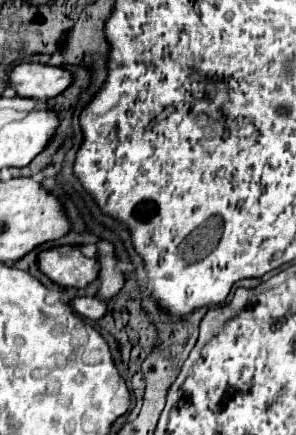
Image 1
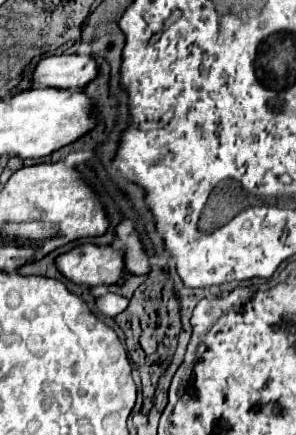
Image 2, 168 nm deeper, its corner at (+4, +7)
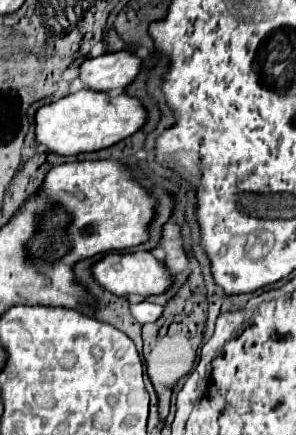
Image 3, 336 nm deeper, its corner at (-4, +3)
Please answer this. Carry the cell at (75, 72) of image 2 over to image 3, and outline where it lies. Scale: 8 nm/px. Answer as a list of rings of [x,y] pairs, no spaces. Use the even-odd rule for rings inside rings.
[[[134,51],[104,53],[96,59],[84,59],[80,79],[96,91],[122,91],[140,73],[142,59]]]

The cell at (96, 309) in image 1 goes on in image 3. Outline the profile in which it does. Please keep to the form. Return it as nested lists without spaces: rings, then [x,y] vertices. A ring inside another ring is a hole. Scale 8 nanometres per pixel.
[[[138,303],[138,305],[130,305],[130,311],[138,323],[154,323],[162,315],[164,307],[154,303]]]

